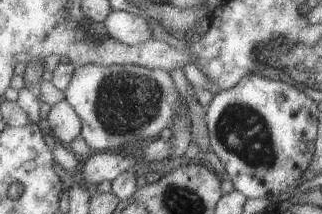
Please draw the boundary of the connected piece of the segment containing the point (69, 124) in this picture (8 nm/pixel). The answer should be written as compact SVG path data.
M67 99L51 106L48 121L53 137L60 143L71 143L81 133L82 121Z

